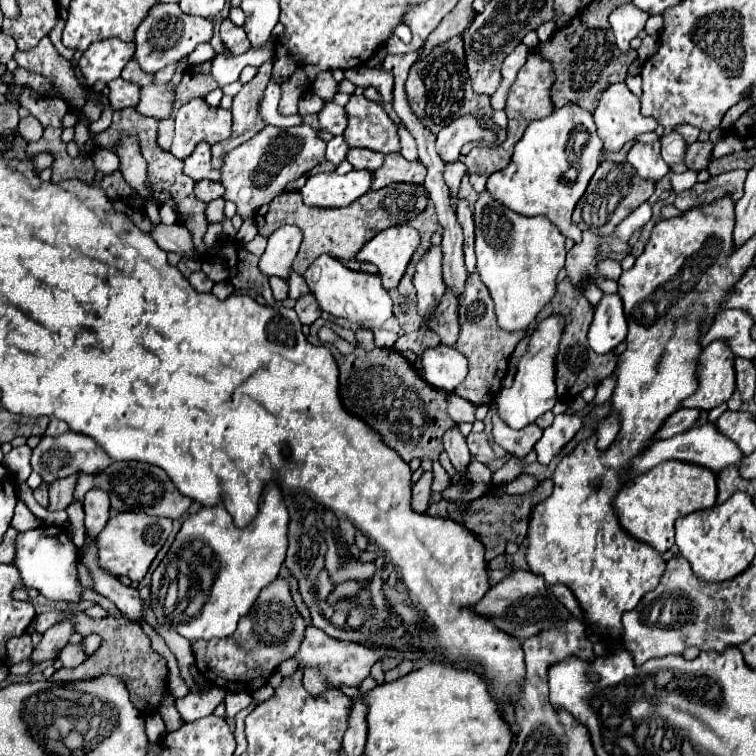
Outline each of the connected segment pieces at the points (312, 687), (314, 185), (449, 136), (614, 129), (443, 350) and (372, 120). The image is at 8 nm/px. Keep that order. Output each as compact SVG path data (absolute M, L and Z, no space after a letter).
M308 626L304 632L304 640L300 644L300 650L296 652L296 662L302 668L302 684L312 694L318 696L330 688L342 688L342 686L356 686L370 676L370 668L376 660L382 656L396 656L396 652L382 652L382 650L368 650L354 642L342 642L336 638L330 638L326 632Z
M352 170L344 176L338 172L322 172L310 176L300 192L304 202L310 206L340 208L366 194L372 188L372 178L372 170Z
M466 114L452 120L438 132L436 150L444 162L454 162L460 156L460 148L470 140L486 140L496 144L496 132L486 124L480 114Z
M624 82L612 84L608 90L604 90L604 94L598 102L598 108L594 112L594 120L596 120L596 126L598 126L598 136L604 142L602 156L600 156L602 160L608 152L618 152L626 142L634 142L640 134L652 132L658 126L656 120L640 114L640 98L634 96Z
M444 344L426 350L422 356L422 366L424 380L444 392L454 390L468 374L468 360L460 356L456 348Z
M352 94L344 108L348 114L348 128L344 130L344 140L348 146L368 148L384 154L400 152L396 124L384 112L380 102Z

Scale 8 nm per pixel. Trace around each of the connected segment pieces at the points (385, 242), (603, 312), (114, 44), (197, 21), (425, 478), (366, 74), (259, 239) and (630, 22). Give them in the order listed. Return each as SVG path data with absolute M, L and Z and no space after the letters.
M394 226L376 234L356 254L356 260L366 260L382 272L384 288L392 290L400 284L406 266L420 244L420 234L412 226Z
M604 294L596 306L588 330L588 342L594 352L606 354L626 338L626 316L618 294Z
M106 38L90 44L82 58L78 60L78 68L88 86L94 86L98 80L108 84L116 80L126 66L126 62L134 56L134 42L122 42L116 38Z
M156 4L146 20L136 30L136 60L140 68L148 74L156 74L164 66L190 54L196 44L208 42L212 38L212 22L198 16L188 16L180 12L178 4Z
M424 472L412 488L412 504L416 512L426 512L432 494L432 472Z
M352 68L352 70L346 70L344 76L354 82L356 86L374 86L382 100L386 104L392 104L392 86L394 86L394 78L388 76L388 72L384 72L382 68Z
M257 234L252 241L244 244L244 247L249 252L252 252L252 254L257 255L259 257L264 253L266 246L267 246L267 238L259 234Z
M634 4L618 6L610 14L610 26L614 30L616 44L618 48L622 48L622 52L630 52L630 40L636 38L644 30L646 20L648 20L648 14L636 8Z

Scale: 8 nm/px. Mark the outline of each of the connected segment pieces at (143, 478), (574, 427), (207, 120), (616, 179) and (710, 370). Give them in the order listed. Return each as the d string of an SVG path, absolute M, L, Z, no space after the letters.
M112 462L106 470L98 474L82 474L78 486L74 490L74 498L82 500L84 494L92 488L102 488L110 494L112 510L114 512L146 512L152 516L166 516L166 518L180 518L192 504L188 496L182 496L176 486L172 484L170 476L152 464L144 462Z
M588 408L576 414L564 412L564 414L554 416L552 426L548 426L542 438L536 442L536 454L538 454L540 464L548 464L560 452L560 448L572 440L572 436L582 428L582 418L586 416L586 412Z
M194 98L188 104L184 104L178 114L176 114L176 134L174 134L174 142L170 152L176 158L186 158L192 154L192 148L200 142L206 140L208 144L216 144L222 140L228 140L232 136L232 112L224 110L224 108L214 108L210 104L206 104L204 98Z
M604 160L600 164L600 168L594 172L584 196L578 200L574 214L572 214L572 222L580 230L590 230L598 236L610 236L614 232L616 224L622 222L642 202L646 202L652 196L652 192L654 192L652 180L650 182L640 180L640 176L636 176L636 170L628 162L616 164L616 162Z
M716 340L708 344L700 356L698 380L700 388L684 400L686 408L712 410L714 406L726 402L736 390L736 370L734 354L726 340Z

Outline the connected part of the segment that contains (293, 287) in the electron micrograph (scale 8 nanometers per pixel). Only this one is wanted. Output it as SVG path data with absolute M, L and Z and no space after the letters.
M298 276L298 282L296 282L294 278L292 278L292 280L288 278L288 282L290 282L290 294L288 294L288 296L292 296L292 298L298 298L298 296L310 292L308 284L304 282L304 276Z

